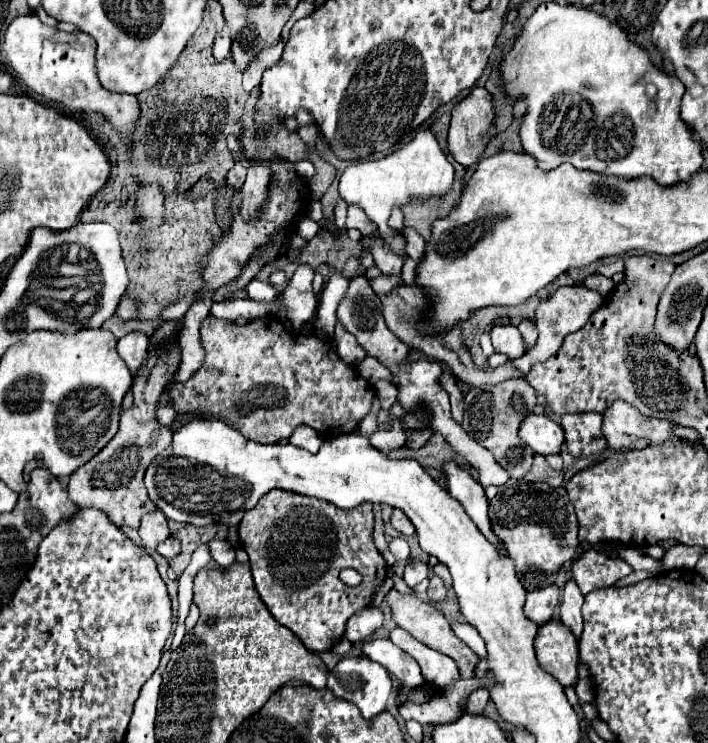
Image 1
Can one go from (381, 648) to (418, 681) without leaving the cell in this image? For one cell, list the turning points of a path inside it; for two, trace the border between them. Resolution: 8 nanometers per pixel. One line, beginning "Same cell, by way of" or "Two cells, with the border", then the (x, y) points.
Same cell, by way of (413, 671)

